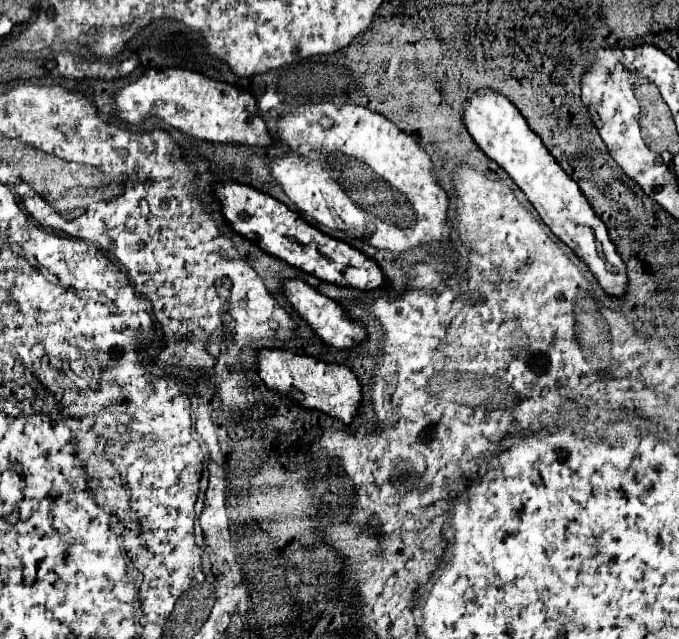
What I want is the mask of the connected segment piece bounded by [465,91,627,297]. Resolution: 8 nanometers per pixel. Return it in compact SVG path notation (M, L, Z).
M493 91L473 95L465 105L465 125L485 155L499 163L517 183L517 187L527 195L545 225L581 261L587 263L603 291L611 297L623 297L627 291L627 265L615 251L615 243L609 239L605 223L595 215L585 195L579 191L579 185L561 169L539 135L529 129L517 107Z

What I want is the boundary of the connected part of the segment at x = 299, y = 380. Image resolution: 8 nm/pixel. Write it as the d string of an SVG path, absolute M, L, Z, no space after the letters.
M265 349L259 353L259 373L269 389L295 397L295 401L303 407L319 409L343 421L345 425L349 425L357 417L357 409L361 405L361 381L345 365L329 365L313 357L293 355L289 351Z

